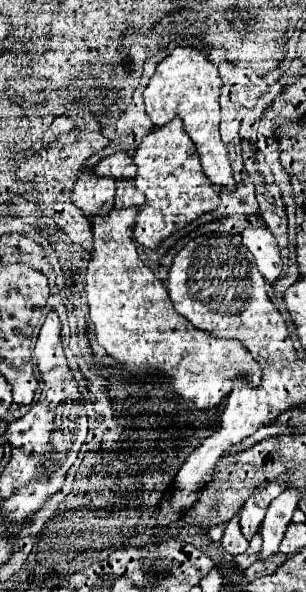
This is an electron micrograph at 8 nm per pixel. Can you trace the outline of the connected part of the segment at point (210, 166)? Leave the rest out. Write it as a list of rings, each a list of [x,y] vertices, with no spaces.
[[[177,47],[165,57],[145,89],[145,111],[155,127],[163,127],[175,117],[183,121],[183,127],[199,153],[203,173],[213,185],[235,189],[235,179],[227,159],[225,145],[219,137],[219,95],[223,81],[217,73],[217,65],[209,63],[205,55],[193,47]]]

